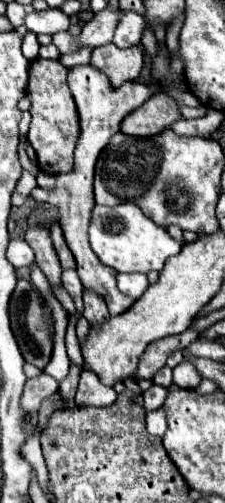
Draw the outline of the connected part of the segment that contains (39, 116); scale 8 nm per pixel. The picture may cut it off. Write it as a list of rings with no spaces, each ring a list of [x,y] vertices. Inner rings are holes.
[[[35,59],[29,67],[27,97],[31,99],[31,127],[27,139],[37,153],[37,163],[43,173],[59,175],[73,167],[73,151],[77,145],[77,109],[67,85],[67,67],[57,59]]]

